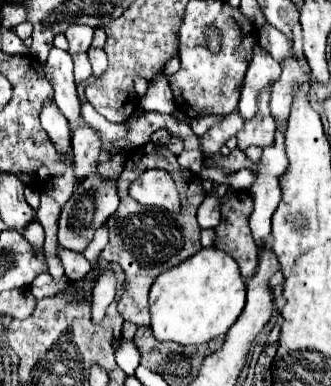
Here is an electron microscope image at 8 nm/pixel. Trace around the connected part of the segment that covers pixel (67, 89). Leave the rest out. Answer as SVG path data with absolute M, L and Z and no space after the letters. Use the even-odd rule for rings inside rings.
M52 48L46 60L46 78L54 86L54 100L60 112L66 116L70 124L70 132L82 126L80 114L80 100L76 94L76 82L72 74L72 58L68 52Z

